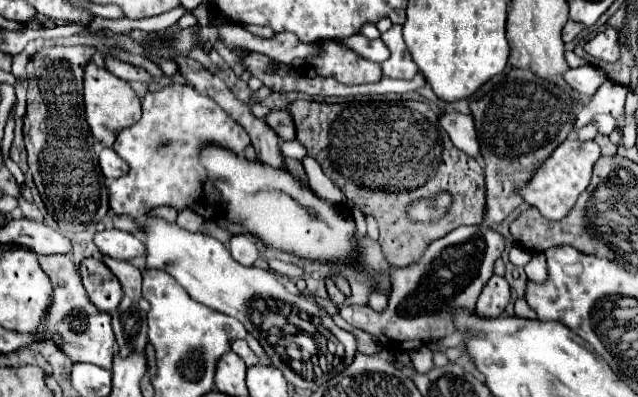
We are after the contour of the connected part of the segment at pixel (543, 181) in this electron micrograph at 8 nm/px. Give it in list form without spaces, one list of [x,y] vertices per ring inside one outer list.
[[[575,137],[567,139],[563,147],[555,149],[555,153],[537,169],[533,179],[521,189],[523,199],[529,205],[537,207],[541,215],[547,219],[551,221],[563,219],[563,215],[567,215],[575,205],[579,193],[587,189],[587,183],[591,181],[593,163],[599,159],[599,155],[601,155],[599,145],[595,141],[579,141]]]

